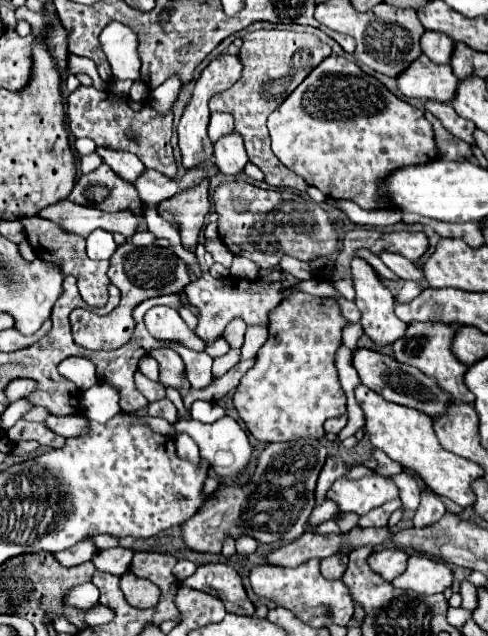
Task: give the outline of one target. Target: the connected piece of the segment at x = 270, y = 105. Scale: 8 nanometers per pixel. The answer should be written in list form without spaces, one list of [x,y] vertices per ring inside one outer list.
[[[257,29],[243,37],[243,45],[239,51],[243,59],[243,75],[241,79],[211,97],[209,109],[231,113],[235,119],[235,133],[243,137],[249,161],[253,161],[265,175],[265,181],[273,187],[291,187],[297,191],[307,191],[307,183],[289,171],[271,151],[267,117],[295,91],[295,87],[325,59],[331,55],[331,47],[323,43],[319,37],[311,33],[295,33],[285,29]]]

